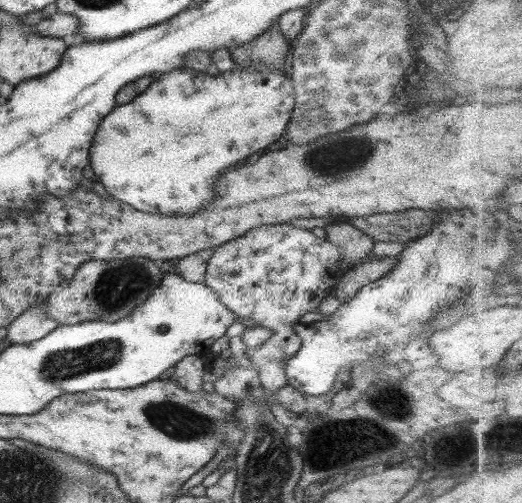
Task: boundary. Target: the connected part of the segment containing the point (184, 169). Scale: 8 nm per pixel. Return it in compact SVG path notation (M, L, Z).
M261 63L245 69L235 66L229 71L218 71L213 76L207 76L205 72L181 66L157 74L141 94L123 106L116 105L101 119L89 150L89 165L94 178L105 186L109 196L137 208L139 212L181 216L211 202L213 192L209 186L219 176L219 172L223 172L223 168L248 154L261 152L267 144L277 142L285 133L285 125L292 116L293 107L291 79L281 69L265 68Z

